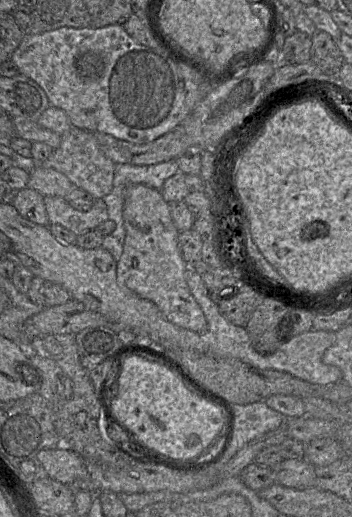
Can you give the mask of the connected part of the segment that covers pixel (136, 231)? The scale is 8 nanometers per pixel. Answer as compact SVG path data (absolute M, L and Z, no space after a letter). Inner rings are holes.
M132 184L124 190L123 220L125 240L123 253L116 265L119 285L135 295L153 302L174 325L203 332L207 321L185 280L187 263L178 244L176 228L161 190L144 184Z

